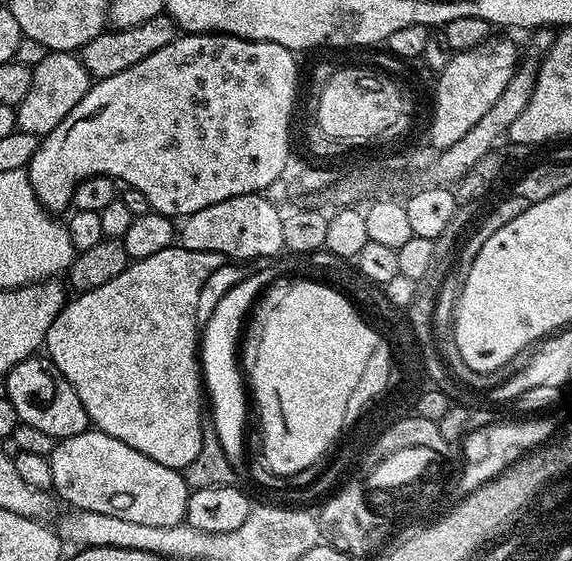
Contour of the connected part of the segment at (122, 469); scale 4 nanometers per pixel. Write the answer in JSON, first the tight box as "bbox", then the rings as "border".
{"bbox":[49,428,191,527],"border":[[[88,428],[85,433],[58,441],[49,459],[54,491],[57,494],[59,492],[65,501],[71,502],[76,511],[101,512],[103,515],[120,516],[123,520],[150,524],[153,527],[176,526],[186,519],[191,489],[184,475],[97,428]]]}

